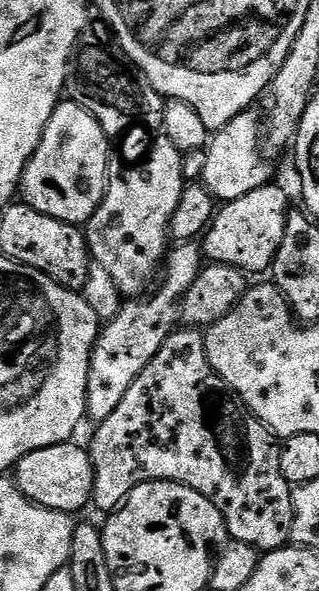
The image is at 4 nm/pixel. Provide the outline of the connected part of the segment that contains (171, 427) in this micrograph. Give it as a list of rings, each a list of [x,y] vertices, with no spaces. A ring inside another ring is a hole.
[[[178,328],[170,334],[164,344],[155,352],[151,364],[135,376],[131,388],[127,388],[127,396],[119,400],[119,408],[107,416],[96,427],[97,431],[93,434],[93,443],[88,443],[87,449],[89,459],[93,465],[93,497],[92,505],[98,506],[104,512],[112,512],[129,497],[129,493],[139,484],[144,482],[178,482],[211,500],[219,512],[223,512],[223,520],[229,529],[229,537],[232,541],[251,544],[256,550],[268,552],[270,550],[279,550],[283,546],[290,545],[291,542],[291,524],[293,523],[293,491],[289,481],[283,476],[281,467],[281,446],[278,439],[269,429],[266,428],[259,419],[257,419],[249,409],[243,404],[243,400],[224,382],[220,376],[211,368],[211,364],[205,355],[205,335],[197,328]]]

